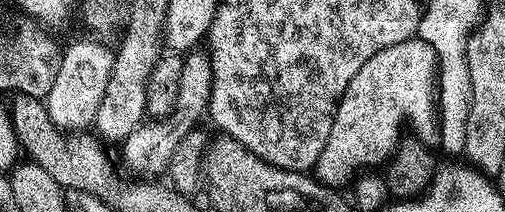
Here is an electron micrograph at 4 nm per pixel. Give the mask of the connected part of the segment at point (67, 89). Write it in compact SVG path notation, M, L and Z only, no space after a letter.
M74 42L61 51L59 71L56 72L56 84L52 84L52 92L45 98L46 111L52 120L66 132L82 132L93 123L96 112L100 108L100 100L104 100L104 88L108 88L108 80L114 71L115 51L110 50L102 42Z

